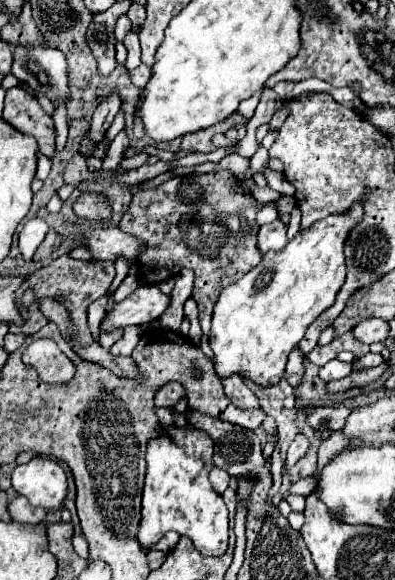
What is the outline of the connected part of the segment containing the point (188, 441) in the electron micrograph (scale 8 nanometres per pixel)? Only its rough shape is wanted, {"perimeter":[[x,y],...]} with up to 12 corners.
{"perimeter":[[192,424],[148,442],[142,546],[166,532],[224,554],[228,508]]}

